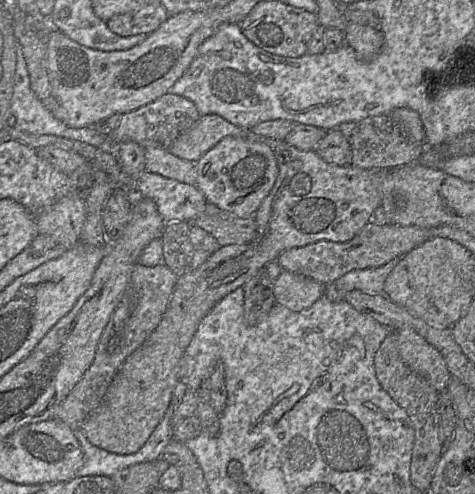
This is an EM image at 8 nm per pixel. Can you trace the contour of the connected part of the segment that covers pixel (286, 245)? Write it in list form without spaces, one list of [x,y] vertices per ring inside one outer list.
[[[218,114],[200,117],[169,146],[175,156],[197,162],[200,157],[226,136],[243,137],[249,140],[263,140],[274,152],[279,173],[273,188],[263,199],[254,214],[257,237],[250,243],[221,246],[197,269],[178,277],[170,302],[159,325],[144,343],[127,357],[101,403],[89,413],[82,423],[88,440],[95,446],[120,455],[137,452],[148,440],[162,420],[171,401],[178,377],[179,362],[202,319],[214,305],[239,287],[244,288],[244,315],[249,325],[256,325],[269,313],[276,303],[274,281],[265,270],[265,265],[275,261],[280,254],[294,247],[305,246],[320,240],[347,242],[371,220],[374,211],[381,205],[382,185],[389,169],[362,169],[353,165],[339,166],[326,162],[315,150],[301,150],[285,141],[258,136],[248,129],[237,126]]]

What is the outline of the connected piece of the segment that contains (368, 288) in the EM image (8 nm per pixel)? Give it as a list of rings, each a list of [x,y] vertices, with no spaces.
[[[393,259],[376,268],[352,270],[335,280],[332,284],[344,291],[360,290],[370,295],[384,294],[385,280],[400,259]]]

